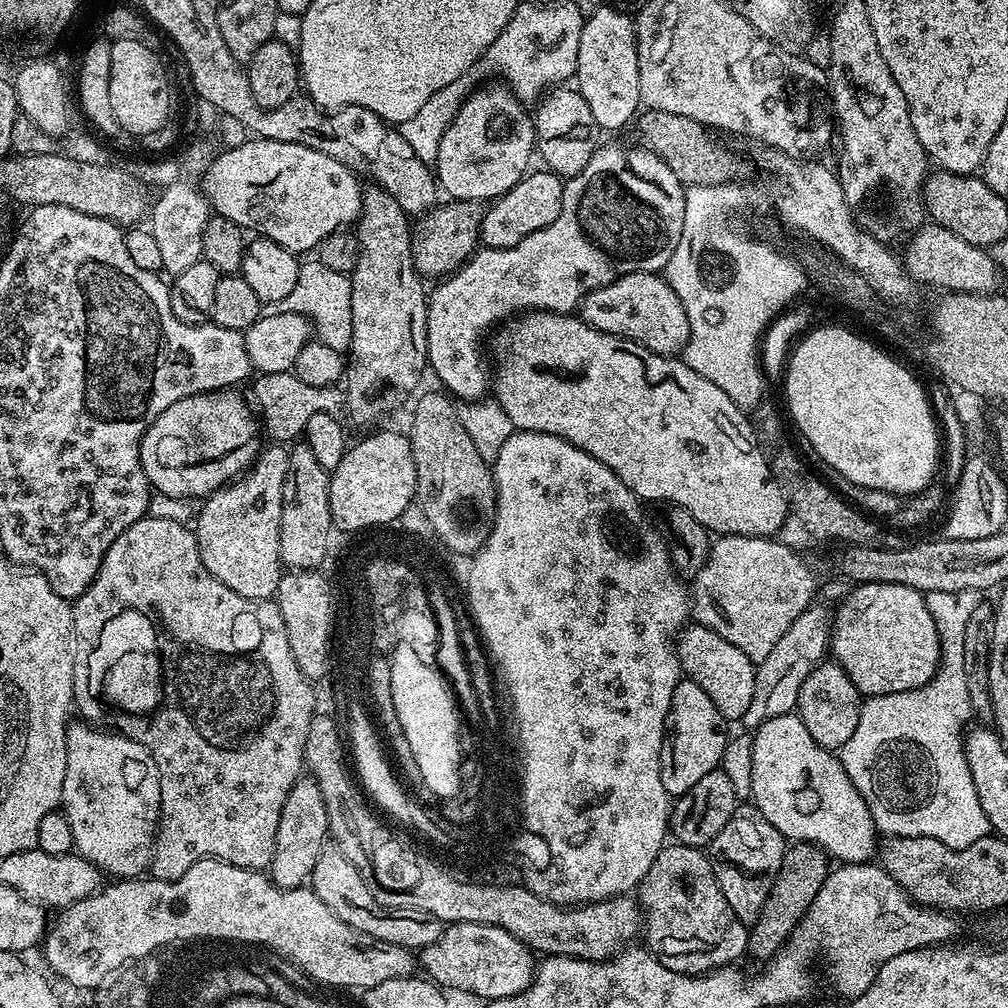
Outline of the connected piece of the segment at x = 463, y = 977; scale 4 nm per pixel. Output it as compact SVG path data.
M466 922L465 924L447 925L440 936L440 940L419 949L418 964L419 967L420 964L424 967L423 975L441 989L457 988L460 992L469 992L472 996L481 996L481 1001L487 1002L518 994L532 981L534 953L528 945L523 944L518 938L514 938L514 934L510 934L498 926Z

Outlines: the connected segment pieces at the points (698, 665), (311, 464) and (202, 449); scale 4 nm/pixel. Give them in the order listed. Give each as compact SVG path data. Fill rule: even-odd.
M693 623L679 633L678 651L681 673L687 679L698 682L702 690L706 690L710 702L718 706L725 721L740 722L746 710L749 710L754 695L757 665L750 658L746 658L746 654L742 654L738 646L726 642L726 638L714 634L714 630L704 624Z
M296 442L288 453L286 482L282 486L282 522L280 523L280 562L288 570L316 570L328 552L328 539L334 533L328 491L329 469L314 458L307 442Z
M239 391L199 392L196 396L187 396L174 402L174 406L166 406L166 410L154 418L140 443L140 461L149 485L157 493L196 502L231 484L255 464L262 448L262 444L256 441L258 416L253 405L247 399L244 401L236 392Z

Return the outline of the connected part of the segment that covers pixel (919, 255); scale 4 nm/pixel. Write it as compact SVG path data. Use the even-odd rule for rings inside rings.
M935 222L921 223L911 233L908 245L902 252L902 267L917 285L933 284L936 288L944 288L948 292L978 292L992 294L1000 284L1001 269L992 258L991 251L979 244L971 244L958 234L946 230ZM920 228L920 229L919 229ZM917 231L917 232L916 232ZM916 232L916 233L915 233Z

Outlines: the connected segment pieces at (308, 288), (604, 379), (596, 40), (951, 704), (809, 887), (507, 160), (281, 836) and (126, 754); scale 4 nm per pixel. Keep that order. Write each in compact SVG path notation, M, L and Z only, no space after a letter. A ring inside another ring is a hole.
M312 258L312 261L303 261L299 268L297 285L287 298L282 298L281 302L274 302L268 306L268 312L272 314L298 313L309 319L313 326L315 337L331 346L334 350L345 353L351 349L353 336L353 312L350 310L350 300L352 298L352 281L347 273L331 270L324 266L319 259Z
M525 312L509 319L496 334L496 368L494 364L494 392L496 388L496 395L494 395L494 400L509 415L516 430L545 432L551 436L560 436L564 440L569 440L574 446L586 450L586 454L598 458L598 462L610 466L610 470L614 470L614 474L618 474L618 478L622 478L624 485L635 496L639 496L641 501L664 500L665 505L677 504L679 508L690 510L690 514L694 514L694 518L698 518L700 525L712 534L772 538L777 535L776 531L783 526L784 519L789 519L788 502L784 499L778 482L772 477L772 470L768 467L768 457L760 446L753 421L749 417L748 420L744 417L747 416L745 409L739 408L729 396L722 394L722 390L718 390L718 386L714 386L714 382L706 382L706 378L702 378L702 374L698 374L682 358L651 352L649 348L638 342L623 340L621 336L614 334L606 334L575 315L559 312Z
M605 6L597 10L595 14L587 17L582 30L576 37L576 75L574 77L575 87L586 98L594 113L594 122L605 133L616 132L624 128L641 111L640 102L640 71L638 70L638 54L636 53L636 42L630 29L634 20L627 11Z
M979 591L929 592L924 601L940 635L940 666L934 678L914 690L867 697L861 703L858 726L853 736L839 748L838 755L840 765L846 770L858 794L862 794L881 833L888 836L925 836L942 842L948 848L965 848L990 832L986 810L978 800L978 790L974 790L974 778L970 778L970 766L964 753L967 720L974 716L970 690L966 686L966 626L982 602L982 596Z
M796 842L785 851L782 866L776 871L772 889L762 906L762 914L758 916L756 923L751 925L748 933L749 957L753 956L754 959L763 961L765 958L775 956L784 947L792 931L800 925L808 913L808 907L814 902L829 871L830 857L816 844Z
M495 82L496 84L488 84L485 88L477 87L473 91L472 95L465 100L464 105L458 110L458 114L454 118L454 122L450 122L450 126L446 130L446 134L442 134L442 142L438 146L438 158L434 165L434 175L438 181L439 187L444 188L449 192L453 201L481 201L481 202L492 202L497 197L505 196L509 190L514 187L519 180L529 171L532 156L534 160L534 153L536 152L536 126L533 117L530 112L527 112L525 105L517 98L511 88L508 87L507 83Z
M311 778L297 780L282 806L282 818L278 818L278 834L274 842L270 879L279 888L299 888L307 885L318 858L324 853L329 836L328 815L322 790Z
M69 723L66 734L66 782L62 782L62 798L60 799L64 817L70 822L70 830L74 834L74 848L81 856L85 856L91 864L96 865L101 873L112 875L112 878L140 878L149 871L152 863L152 850L156 843L156 830L160 823L160 775L158 766L152 757L147 743L131 740L128 736L115 736L112 732L99 732L88 724Z

